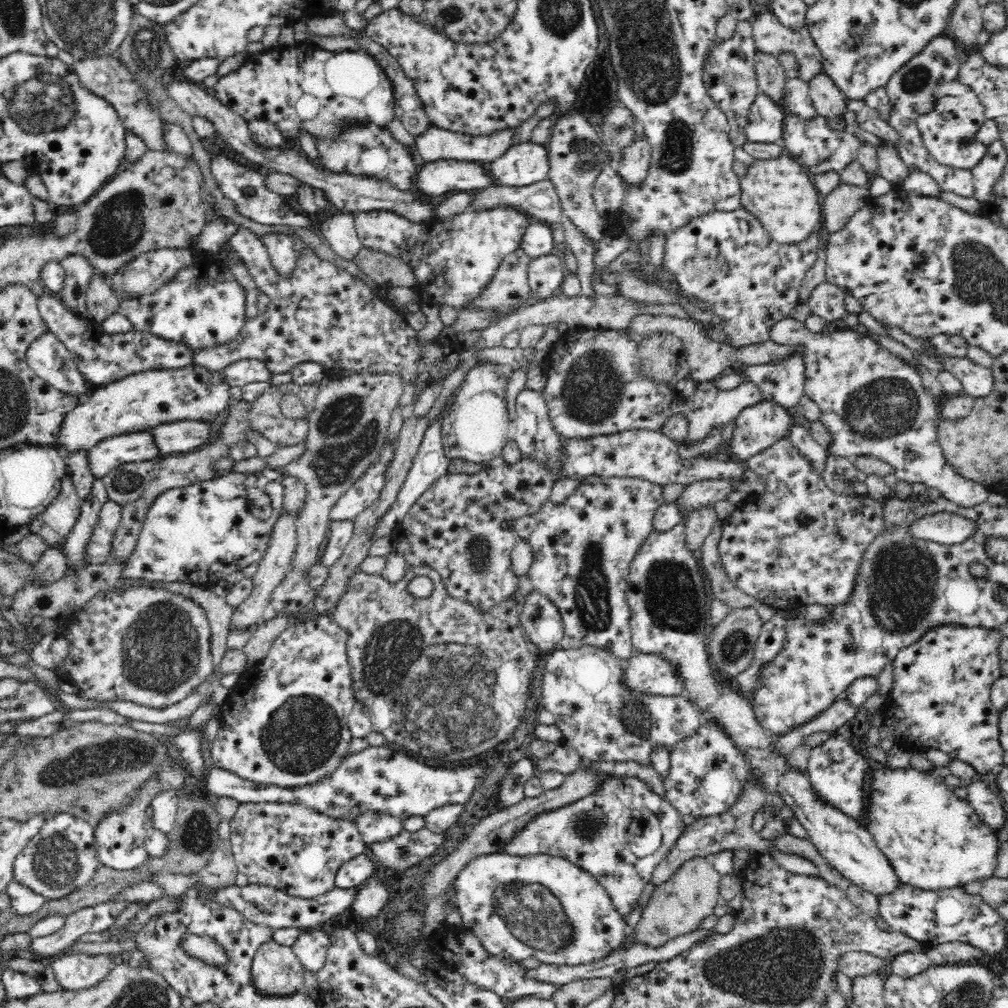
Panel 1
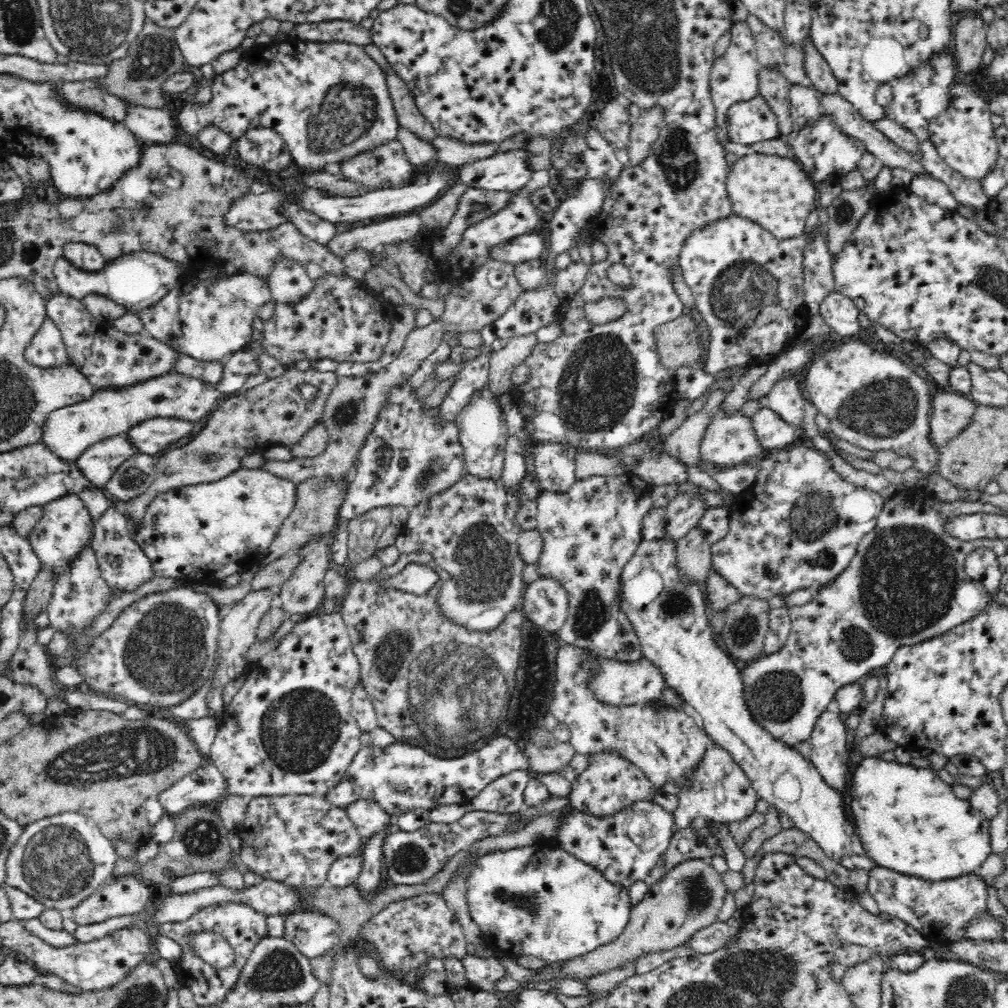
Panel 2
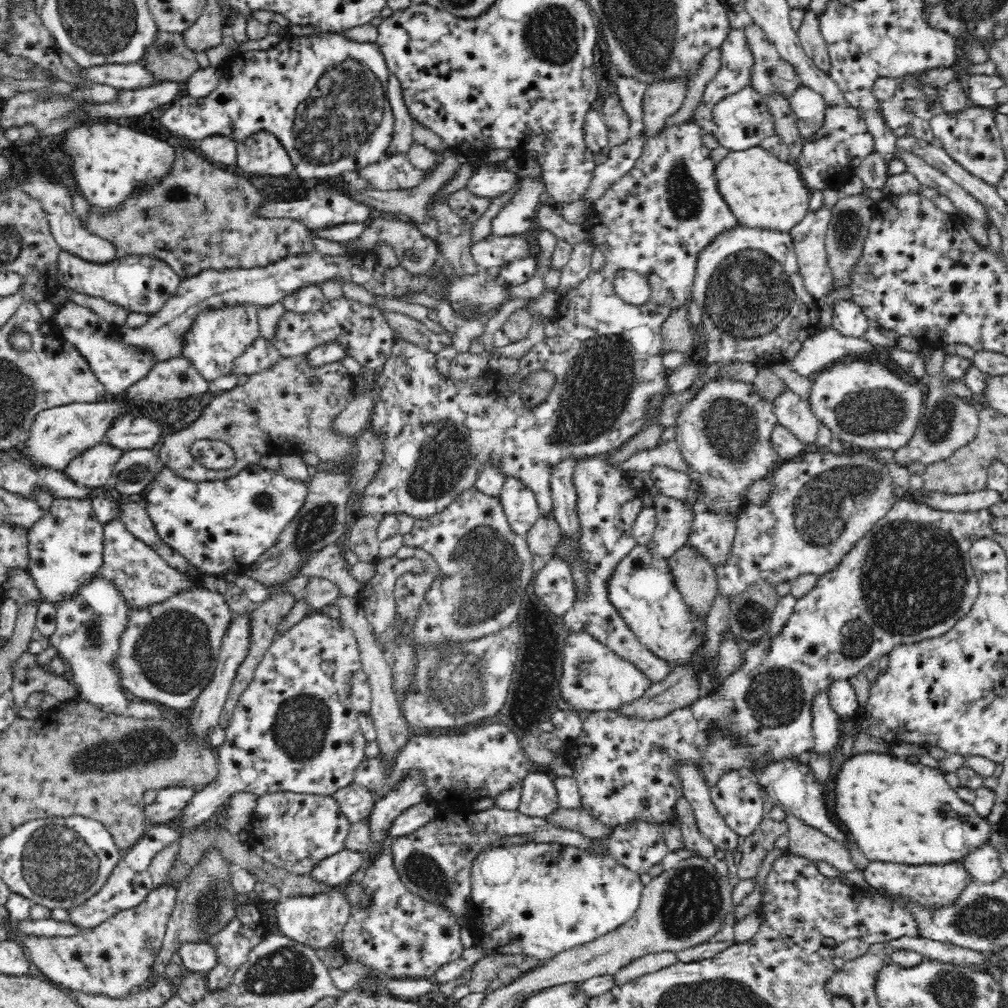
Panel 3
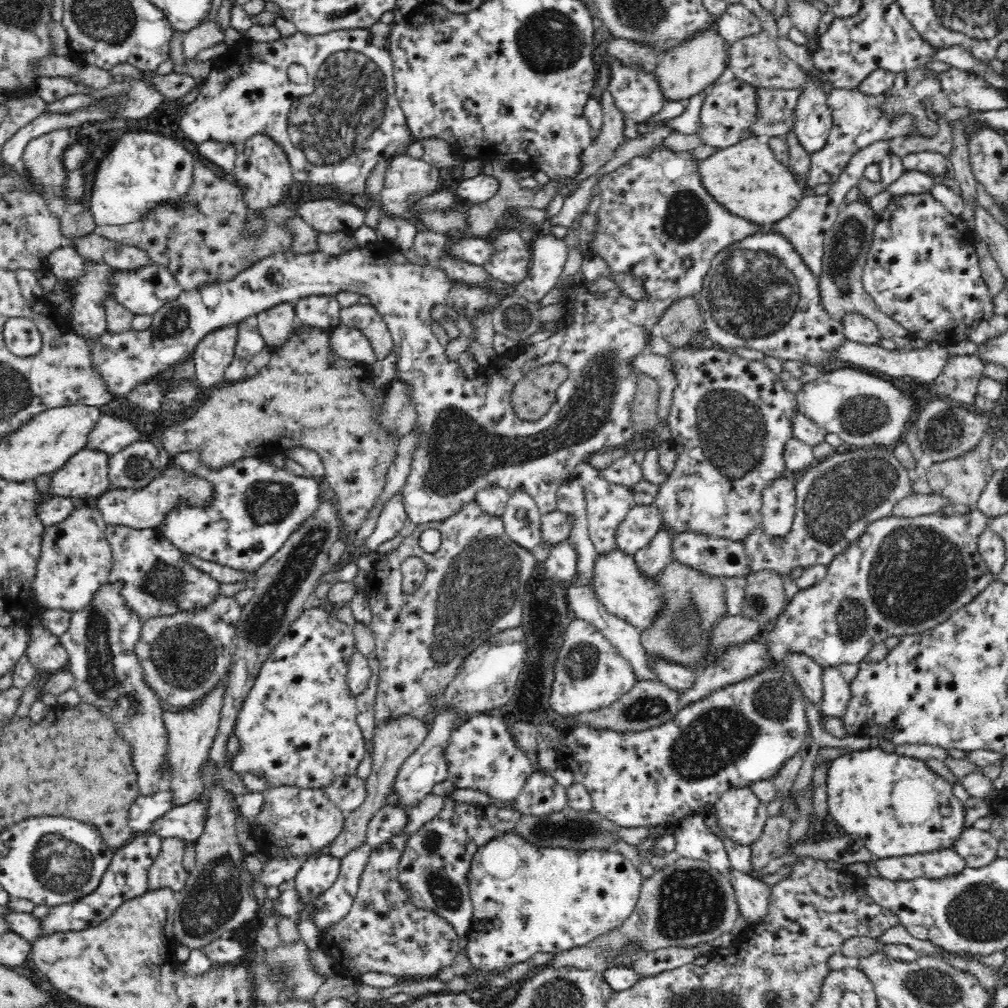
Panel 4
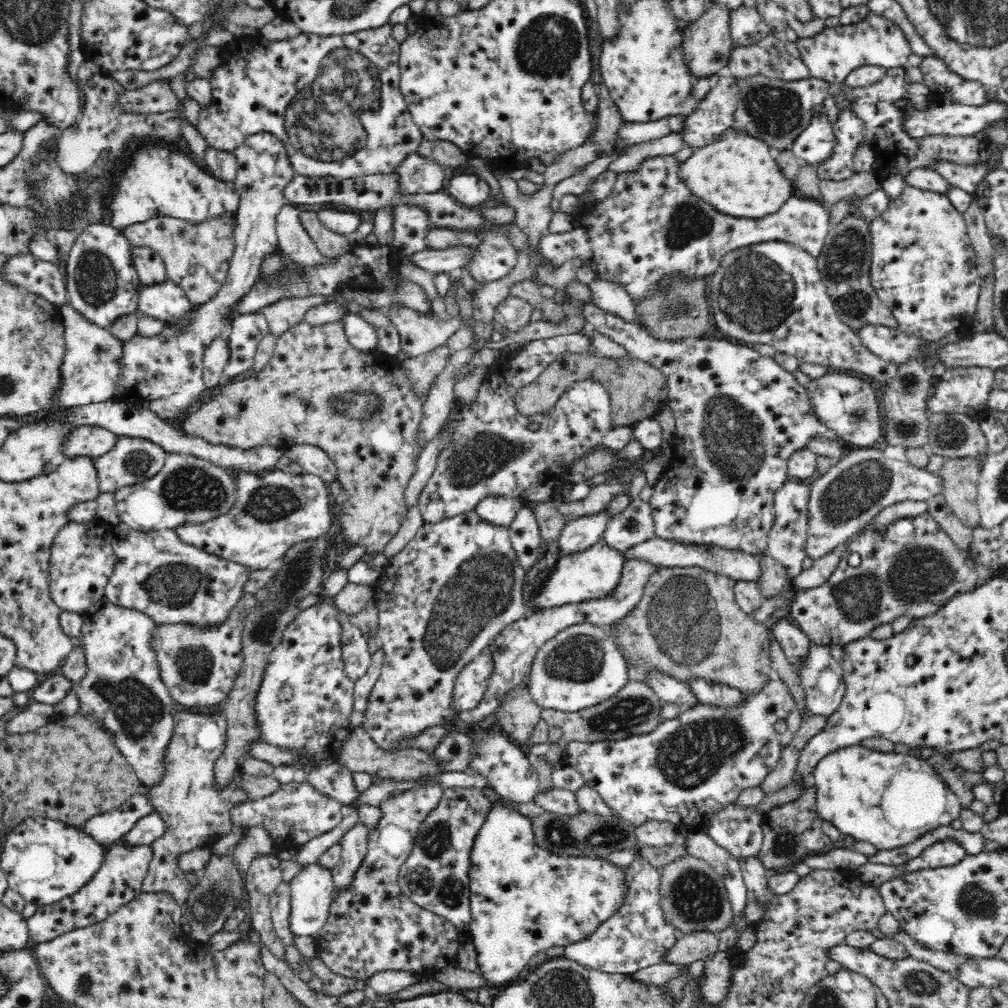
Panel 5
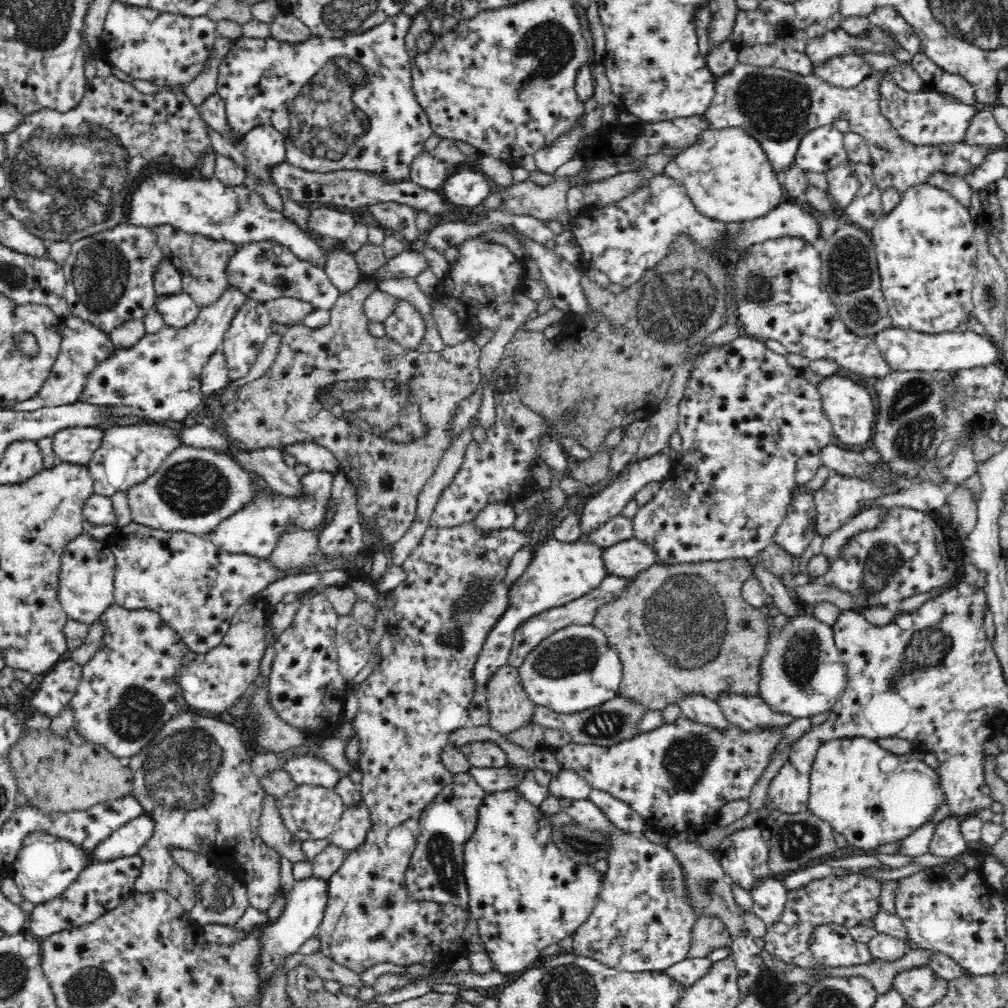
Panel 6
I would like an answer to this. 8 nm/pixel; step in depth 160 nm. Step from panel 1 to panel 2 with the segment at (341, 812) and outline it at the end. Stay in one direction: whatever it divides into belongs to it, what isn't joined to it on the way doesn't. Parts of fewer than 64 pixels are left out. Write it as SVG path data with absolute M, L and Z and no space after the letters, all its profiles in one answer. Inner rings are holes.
M504 732L491 738L488 745L482 747L477 753L466 754L458 758L440 758L430 755L422 746L410 745L407 742L396 742L386 748L362 747L351 763L348 770L343 774L342 780L328 790L323 796L328 803L345 808L357 800L366 800L378 803L388 814L401 815L412 809L424 809L430 811L441 804L462 803L464 800L470 802L478 796L487 786L500 776L515 770L530 770L528 758L525 753L518 749L516 742L504 736ZM207 762L156 796L160 812L173 816L190 806L222 798L228 794L227 786L223 773L216 765Z

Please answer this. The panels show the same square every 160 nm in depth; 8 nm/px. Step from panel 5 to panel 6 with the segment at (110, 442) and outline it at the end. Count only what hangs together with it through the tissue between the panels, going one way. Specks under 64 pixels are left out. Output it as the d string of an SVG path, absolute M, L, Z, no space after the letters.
M63 428L52 437L53 451L61 463L88 465L93 452L102 444L103 438L103 428Z

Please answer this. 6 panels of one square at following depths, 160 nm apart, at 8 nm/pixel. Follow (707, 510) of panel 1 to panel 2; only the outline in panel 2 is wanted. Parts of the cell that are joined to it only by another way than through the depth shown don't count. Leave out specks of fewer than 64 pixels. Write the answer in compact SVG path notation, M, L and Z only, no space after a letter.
M700 526L692 528L687 536L676 541L680 574L689 582L706 581L711 566L711 543Z

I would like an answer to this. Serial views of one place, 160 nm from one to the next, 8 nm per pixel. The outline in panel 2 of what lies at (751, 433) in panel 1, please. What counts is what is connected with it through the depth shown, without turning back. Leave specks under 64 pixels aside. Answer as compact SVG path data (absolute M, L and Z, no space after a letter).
M764 403L750 417L750 424L754 429L754 435L762 448L769 450L786 449L790 447L796 437L795 429L792 424L787 424L779 414Z

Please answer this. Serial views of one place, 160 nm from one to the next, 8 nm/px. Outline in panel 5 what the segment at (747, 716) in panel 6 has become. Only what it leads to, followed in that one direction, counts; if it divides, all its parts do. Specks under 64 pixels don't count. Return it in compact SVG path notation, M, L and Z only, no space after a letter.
M694 676L682 681L688 685L688 689L700 703L732 708L742 700L743 692L725 684L708 682L704 677Z

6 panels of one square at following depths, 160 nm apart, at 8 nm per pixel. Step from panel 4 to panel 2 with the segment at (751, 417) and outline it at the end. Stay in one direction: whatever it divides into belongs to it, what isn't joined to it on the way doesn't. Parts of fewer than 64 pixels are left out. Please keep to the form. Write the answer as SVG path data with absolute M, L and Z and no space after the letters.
M740 411L726 416L719 412L711 418L700 445L701 458L712 465L736 466L755 464L766 454L767 450L758 443L754 429L750 424L750 417L742 415Z

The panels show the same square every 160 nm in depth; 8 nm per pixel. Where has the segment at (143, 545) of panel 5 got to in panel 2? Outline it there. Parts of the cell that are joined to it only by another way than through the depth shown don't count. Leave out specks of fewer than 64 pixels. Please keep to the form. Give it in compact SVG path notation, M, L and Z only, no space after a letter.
M110 506L100 518L94 520L91 547L95 552L102 578L110 588L119 587L120 590L130 592L153 577L150 559L130 537L127 520L116 507Z

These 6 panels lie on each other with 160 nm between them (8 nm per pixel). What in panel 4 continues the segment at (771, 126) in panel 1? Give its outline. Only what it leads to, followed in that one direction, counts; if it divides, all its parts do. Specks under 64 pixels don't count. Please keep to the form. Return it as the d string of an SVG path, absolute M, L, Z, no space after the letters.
M732 77L714 85L712 88L707 88L706 91L707 95L700 114L702 132L699 133L704 145L723 149L754 136L752 126L756 124L756 120L760 120L756 88L743 80Z

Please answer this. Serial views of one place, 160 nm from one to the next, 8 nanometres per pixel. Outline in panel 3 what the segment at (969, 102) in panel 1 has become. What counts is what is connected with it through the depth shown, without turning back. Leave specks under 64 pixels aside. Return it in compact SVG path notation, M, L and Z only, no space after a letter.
M970 104L960 112L944 112L932 117L929 123L936 144L965 171L991 185L1000 182L1000 176L1006 172L1006 157L995 117L994 107Z

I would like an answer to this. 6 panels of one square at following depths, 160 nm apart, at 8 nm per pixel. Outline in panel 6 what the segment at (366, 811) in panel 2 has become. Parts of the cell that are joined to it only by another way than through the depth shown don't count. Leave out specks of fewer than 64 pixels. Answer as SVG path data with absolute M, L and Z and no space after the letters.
M296 754L283 765L283 769L297 785L312 785L334 789L347 775L336 770L324 759Z

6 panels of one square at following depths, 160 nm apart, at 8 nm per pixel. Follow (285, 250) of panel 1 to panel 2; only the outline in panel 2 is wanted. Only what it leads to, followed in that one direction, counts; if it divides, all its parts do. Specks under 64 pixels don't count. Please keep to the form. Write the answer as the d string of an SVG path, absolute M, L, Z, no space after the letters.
M285 256L278 257L273 270L266 276L272 301L296 302L304 298L312 290L312 279L308 277L304 264Z

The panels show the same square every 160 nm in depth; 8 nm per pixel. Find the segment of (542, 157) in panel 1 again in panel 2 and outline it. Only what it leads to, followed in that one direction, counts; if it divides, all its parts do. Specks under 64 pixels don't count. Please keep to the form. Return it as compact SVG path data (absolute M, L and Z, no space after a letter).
M524 148L500 151L490 158L457 168L458 181L489 191L517 192L531 181L534 170L527 161L530 155Z

